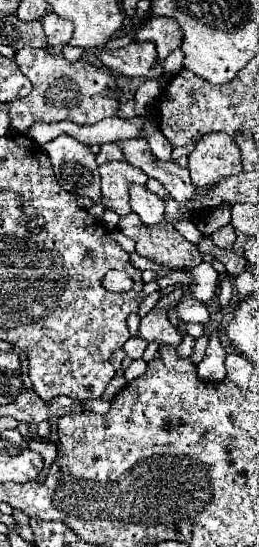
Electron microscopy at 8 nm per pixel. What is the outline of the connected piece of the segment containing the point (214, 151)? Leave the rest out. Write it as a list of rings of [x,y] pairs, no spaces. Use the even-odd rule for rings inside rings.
[[[210,133],[188,155],[188,171],[196,187],[208,187],[222,177],[242,171],[240,149],[226,133]]]

